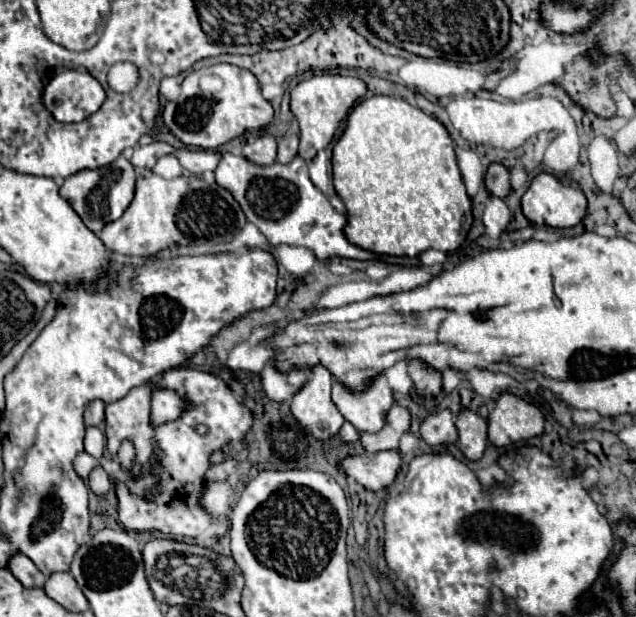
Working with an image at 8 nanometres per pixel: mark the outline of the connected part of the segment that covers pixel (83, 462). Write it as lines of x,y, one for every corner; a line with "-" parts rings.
85,451
80,452
76,456
75,461
73,461
75,473
77,473
79,477
83,477
85,481
89,476
89,471
97,466
99,466
99,462

